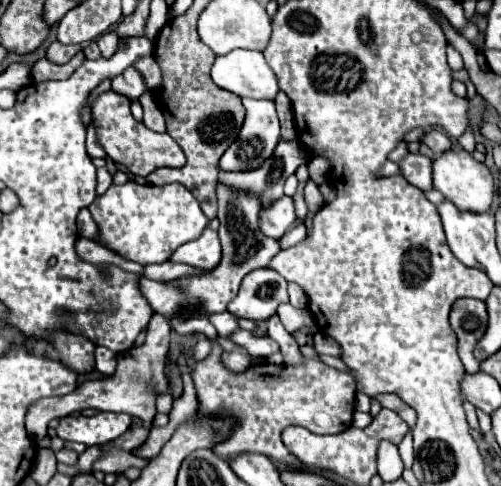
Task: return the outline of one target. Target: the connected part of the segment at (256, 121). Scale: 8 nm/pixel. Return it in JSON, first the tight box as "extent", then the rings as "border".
{"extent":[219,98,281,172],"border":[[[243,98],[243,104],[245,104],[245,110],[247,110],[245,124],[243,124],[237,140],[221,156],[219,168],[223,172],[249,172],[249,170],[257,170],[259,166],[263,166],[263,162],[267,158],[271,158],[275,146],[281,140],[281,136],[279,136],[279,118],[277,118],[277,112],[275,112],[275,102]]]}

